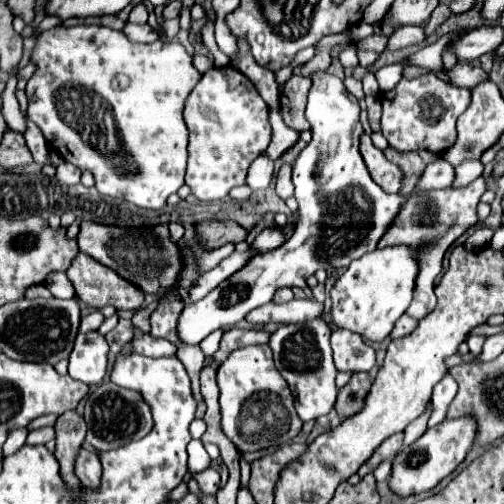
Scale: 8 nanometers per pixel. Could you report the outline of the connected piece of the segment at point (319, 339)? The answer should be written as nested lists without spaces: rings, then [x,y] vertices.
[[[315,318],[303,324],[279,326],[269,342],[277,370],[289,382],[291,392],[295,392],[295,408],[303,422],[317,420],[319,416],[327,414],[337,398],[335,388],[337,370],[333,366],[329,338],[331,338],[331,326],[323,318]]]

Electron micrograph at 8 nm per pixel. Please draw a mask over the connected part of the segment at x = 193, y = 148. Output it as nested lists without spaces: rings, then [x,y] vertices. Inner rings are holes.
[[[233,66],[211,68],[201,76],[199,84],[189,94],[183,116],[185,116],[185,124],[189,128],[189,164],[187,164],[185,184],[191,188],[191,194],[203,202],[227,198],[231,188],[245,184],[251,162],[271,142],[269,108],[267,108],[265,100],[255,90],[255,84],[251,84],[251,80],[247,76],[243,76],[237,68],[233,68]]]

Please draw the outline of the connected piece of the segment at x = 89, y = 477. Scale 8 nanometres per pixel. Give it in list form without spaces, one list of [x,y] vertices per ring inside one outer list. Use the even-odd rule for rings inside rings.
[[[81,448],[79,456],[75,458],[75,476],[79,476],[79,482],[83,486],[97,488],[99,486],[99,476],[101,476],[101,462],[99,462],[97,454]]]

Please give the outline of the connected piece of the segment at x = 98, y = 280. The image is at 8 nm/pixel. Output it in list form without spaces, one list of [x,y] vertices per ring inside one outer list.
[[[79,252],[79,256],[71,262],[71,268],[67,270],[69,280],[75,286],[75,294],[81,302],[85,302],[87,306],[93,308],[103,308],[107,304],[115,306],[117,310],[137,310],[143,304],[143,292],[139,288],[135,288],[135,284],[131,284],[129,280],[123,280],[117,272],[113,272],[111,268],[99,264],[97,260],[91,260],[91,256]]]

